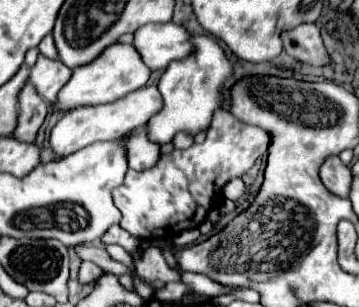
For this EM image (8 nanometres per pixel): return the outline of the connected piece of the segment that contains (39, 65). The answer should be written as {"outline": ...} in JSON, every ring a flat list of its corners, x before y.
{"outline":[[39,55,35,67,31,69,29,81,37,87,37,93,43,99,47,99,51,105,55,105,57,95,63,89,63,85,67,85,67,81,71,79,71,73,73,71,67,65,63,65,61,61,53,61,53,59]]}

